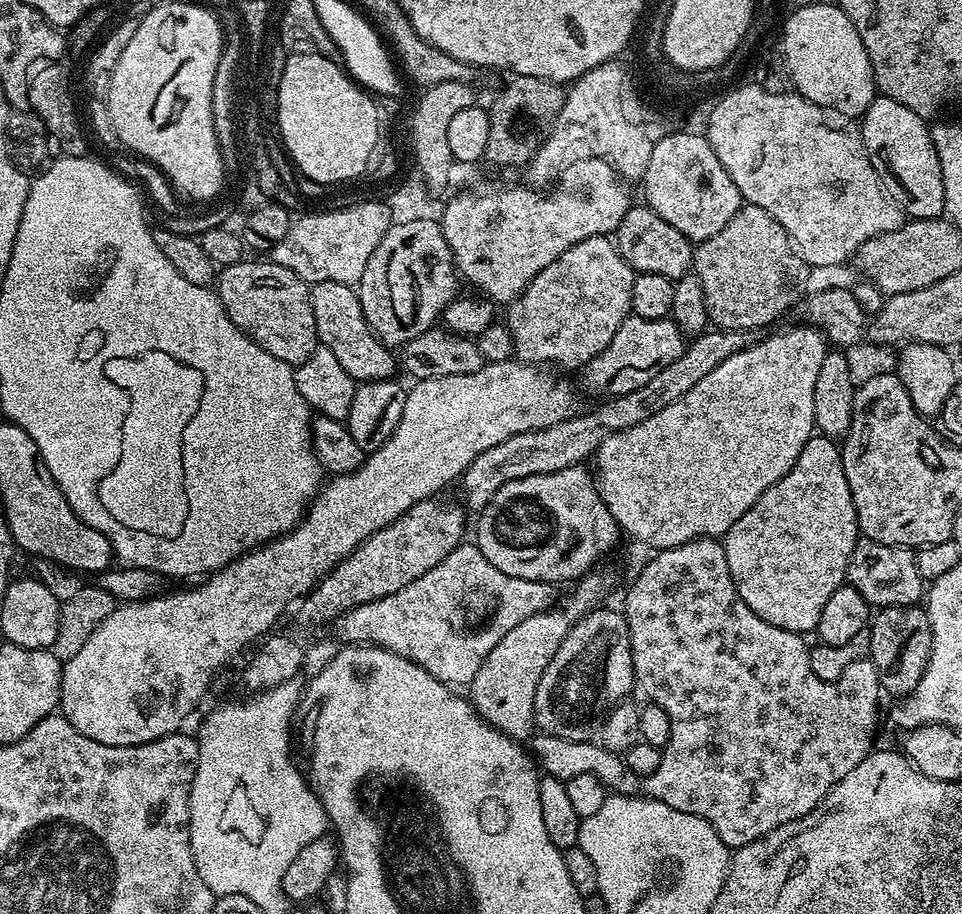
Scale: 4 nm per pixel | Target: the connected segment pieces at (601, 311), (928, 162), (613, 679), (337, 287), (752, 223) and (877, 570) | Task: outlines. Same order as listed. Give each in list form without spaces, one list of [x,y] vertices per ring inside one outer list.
[[[591,236],[566,250],[546,270],[542,270],[526,286],[518,299],[507,305],[506,323],[514,338],[514,356],[521,362],[541,366],[565,364],[568,368],[579,369],[588,364],[618,334],[618,326],[632,311],[632,295],[637,273],[618,254],[615,243],[608,236]]]
[[[877,95],[875,102],[864,112],[859,125],[866,154],[874,170],[878,170],[878,178],[882,178],[890,198],[894,198],[905,217],[914,220],[943,217],[942,166],[938,162],[925,117],[914,114],[914,110],[906,110],[906,106],[902,106],[902,102],[894,102],[894,98]]]
[[[605,606],[576,621],[566,634],[558,654],[546,666],[538,694],[534,694],[536,728],[551,736],[582,742],[599,737],[600,727],[608,709],[629,699],[628,691],[634,688],[636,675],[632,665],[630,630],[623,611],[611,612]]]
[[[318,282],[311,285],[310,302],[313,304],[314,321],[317,326],[319,343],[338,363],[346,369],[346,374],[357,382],[366,380],[391,380],[398,372],[398,360],[393,349],[388,348],[370,330],[362,314],[362,306],[357,289],[342,282]]]
[[[750,203],[741,206],[734,214],[734,218],[730,218],[730,222],[726,226],[722,226],[722,230],[718,230],[718,234],[714,234],[714,238],[706,238],[695,245],[692,262],[694,274],[702,282],[702,294],[706,302],[709,321],[720,330],[761,330],[760,328],[766,327],[767,324],[774,323],[783,312],[788,312],[791,308],[793,311],[810,288],[808,285],[808,275],[810,275],[808,263],[796,252],[796,246],[786,234],[786,230],[777,220],[770,218],[770,214],[766,210],[762,210],[762,206],[754,206]]]
[[[867,538],[857,539],[854,554],[850,554],[846,583],[854,586],[854,590],[858,590],[858,594],[862,594],[862,598],[866,598],[866,602],[877,609],[903,604],[919,605],[926,592],[926,581],[922,574],[918,574],[913,549],[890,546]]]

